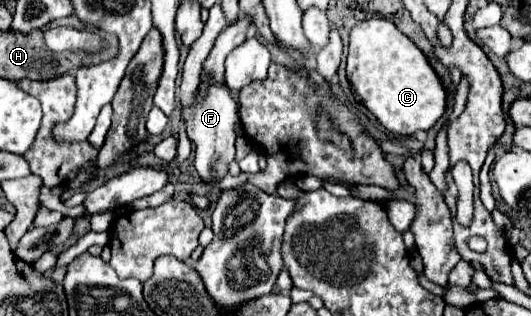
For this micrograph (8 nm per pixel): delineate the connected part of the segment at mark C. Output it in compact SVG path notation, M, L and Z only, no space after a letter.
M373 18L359 22L351 30L351 44L349 44L349 56L347 56L347 78L359 96L359 100L375 114L375 118L393 134L411 136L417 130L429 130L435 126L435 122L445 114L447 108L447 90L429 64L427 56L413 44L411 38L407 38L393 22Z

